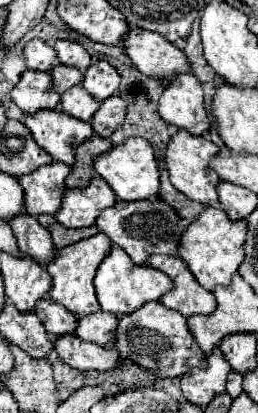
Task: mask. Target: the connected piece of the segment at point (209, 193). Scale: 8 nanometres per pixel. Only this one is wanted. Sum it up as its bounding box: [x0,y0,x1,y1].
[165,129,219,205]

